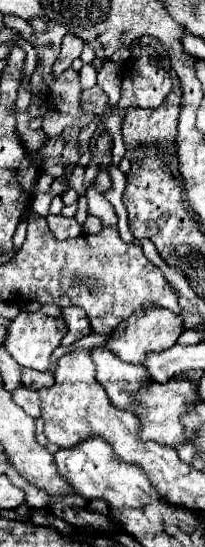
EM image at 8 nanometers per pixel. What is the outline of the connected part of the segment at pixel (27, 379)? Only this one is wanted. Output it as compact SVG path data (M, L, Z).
M22 368L22 384L34 390L50 388L50 384L54 384L54 376L50 372L36 372L36 370Z

